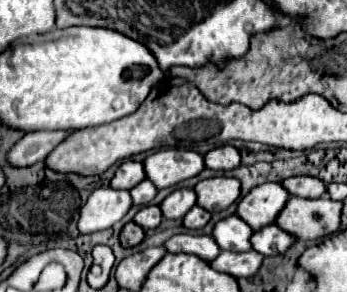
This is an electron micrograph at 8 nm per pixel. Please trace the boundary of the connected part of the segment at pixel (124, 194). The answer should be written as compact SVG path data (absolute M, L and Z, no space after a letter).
M99 187L91 193L83 209L79 209L79 233L95 233L113 227L131 209L129 191Z

